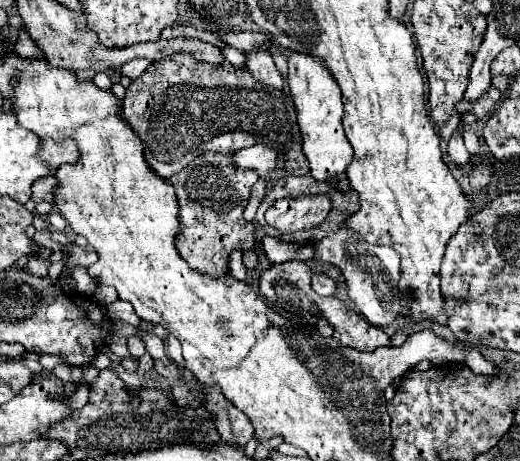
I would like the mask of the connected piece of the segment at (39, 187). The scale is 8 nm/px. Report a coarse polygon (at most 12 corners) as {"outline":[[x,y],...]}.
{"outline":[[45,177],[33,187],[33,201],[55,203],[53,189],[59,181]]}

